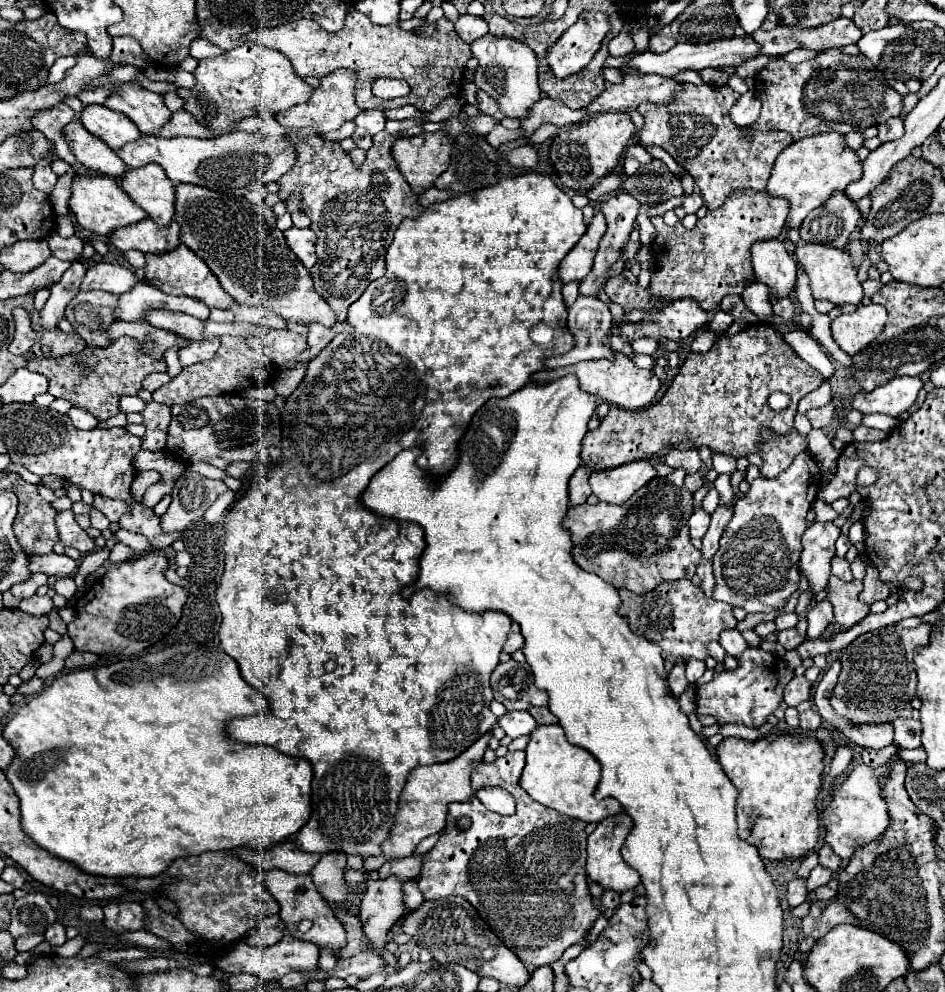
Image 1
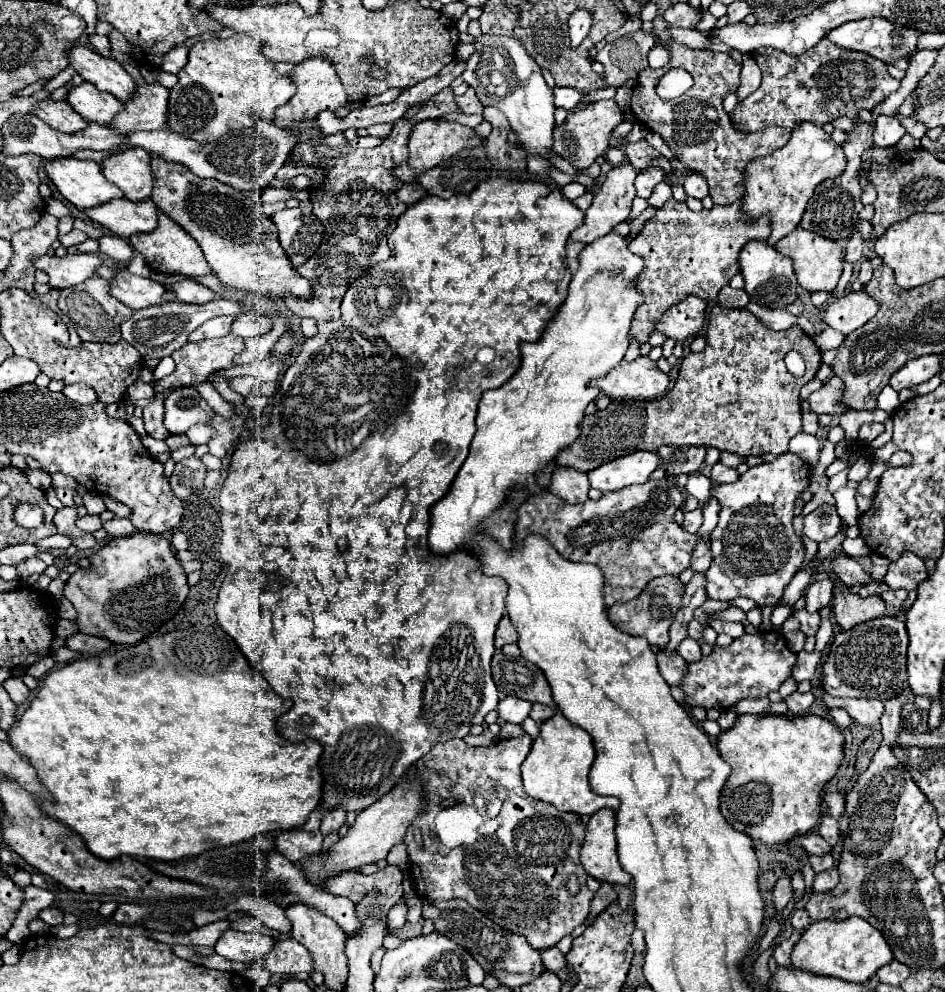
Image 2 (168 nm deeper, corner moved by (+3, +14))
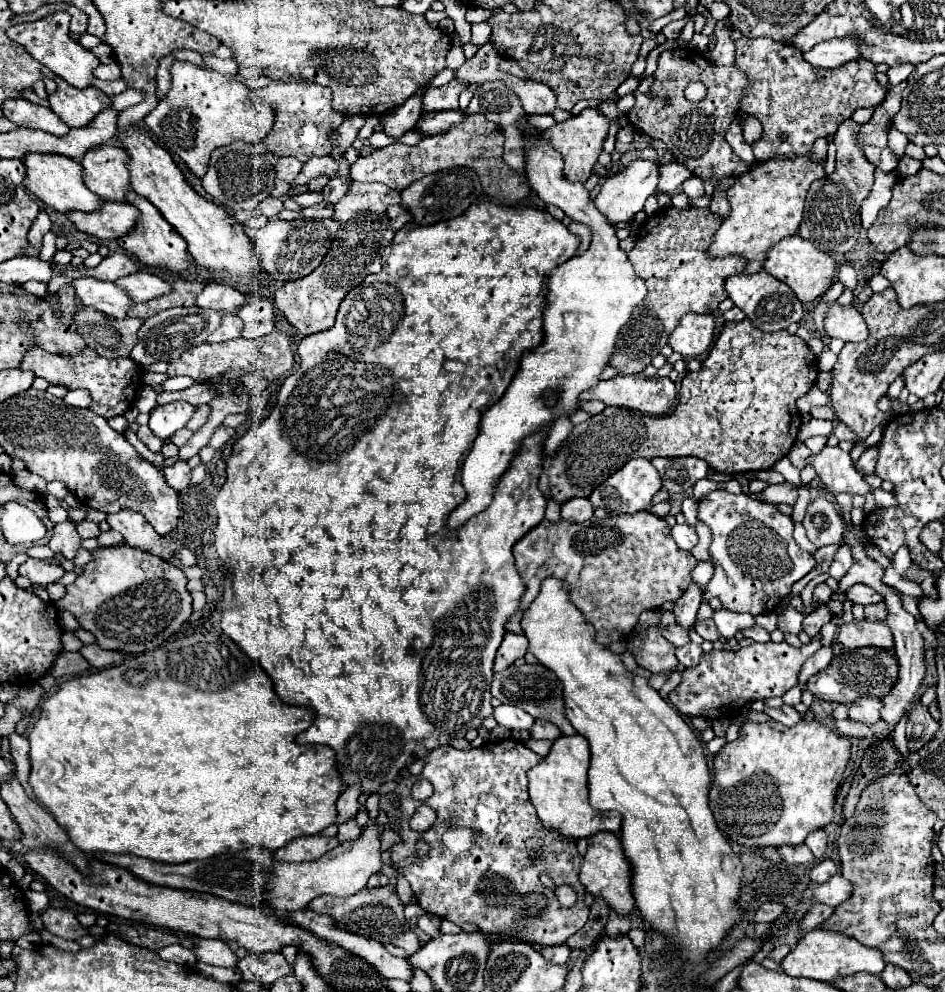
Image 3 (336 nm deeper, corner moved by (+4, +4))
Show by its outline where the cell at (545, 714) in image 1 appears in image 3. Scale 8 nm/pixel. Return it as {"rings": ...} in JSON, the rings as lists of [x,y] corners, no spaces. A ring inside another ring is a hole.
{"rings":[[[538,719],[538,721],[534,721],[534,727],[530,729],[530,735],[534,739],[550,739],[550,741],[554,741],[554,739],[560,737],[560,731],[558,731],[558,727],[554,727],[554,723],[550,723],[546,719]]]}

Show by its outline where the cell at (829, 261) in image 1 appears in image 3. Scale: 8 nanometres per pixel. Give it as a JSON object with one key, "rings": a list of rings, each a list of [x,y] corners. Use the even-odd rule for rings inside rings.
{"rings":[[[800,235],[784,237],[780,243],[776,243],[766,255],[764,269],[770,275],[774,275],[776,279],[790,285],[800,301],[816,301],[832,287],[834,277],[836,277],[834,259],[830,255],[822,253],[820,249],[816,249],[808,239],[802,239]]]}

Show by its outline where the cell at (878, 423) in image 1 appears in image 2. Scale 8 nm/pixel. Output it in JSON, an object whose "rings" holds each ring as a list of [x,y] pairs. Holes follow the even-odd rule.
{"rings":[[[881,409],[875,411],[845,411],[841,415],[841,427],[845,431],[847,441],[855,441],[853,437],[857,437],[859,427],[865,423],[885,423],[889,419],[889,415]]]}

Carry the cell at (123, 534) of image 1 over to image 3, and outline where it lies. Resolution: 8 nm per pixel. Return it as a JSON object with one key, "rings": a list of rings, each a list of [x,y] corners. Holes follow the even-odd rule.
{"rings":[[[106,531],[106,533],[100,533],[98,537],[98,543],[102,547],[114,547],[114,545],[120,545],[122,543],[122,535],[118,535],[118,531]]]}

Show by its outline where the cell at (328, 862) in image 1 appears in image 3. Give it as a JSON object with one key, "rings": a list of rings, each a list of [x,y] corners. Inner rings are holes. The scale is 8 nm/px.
{"rings":[[[356,785],[342,791],[342,795],[336,801],[336,811],[338,811],[336,825],[346,823],[346,821],[356,817],[356,813],[358,813],[358,797],[360,797],[360,787],[356,787]]]}

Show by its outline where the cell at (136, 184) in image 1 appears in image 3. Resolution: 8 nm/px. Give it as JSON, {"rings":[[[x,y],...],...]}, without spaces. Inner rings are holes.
{"rings":[[[102,145],[90,151],[82,159],[86,187],[104,201],[128,203],[126,195],[132,189],[128,159],[128,153],[114,145]]]}

